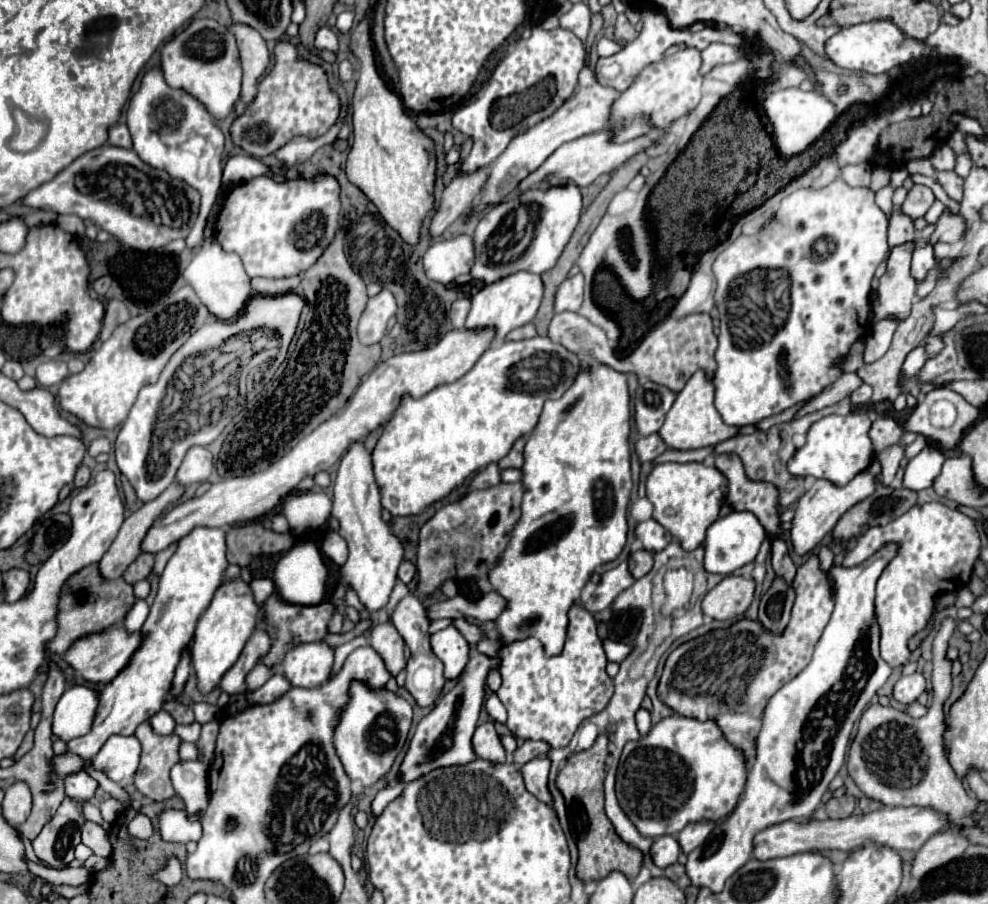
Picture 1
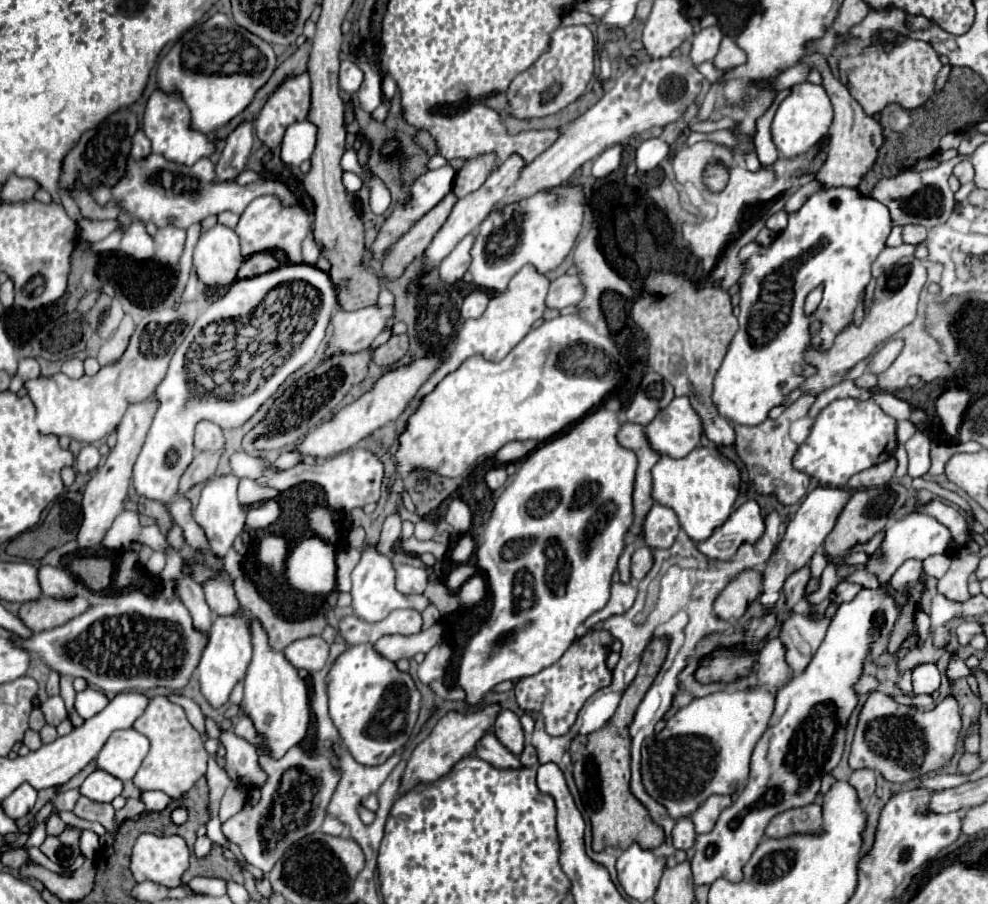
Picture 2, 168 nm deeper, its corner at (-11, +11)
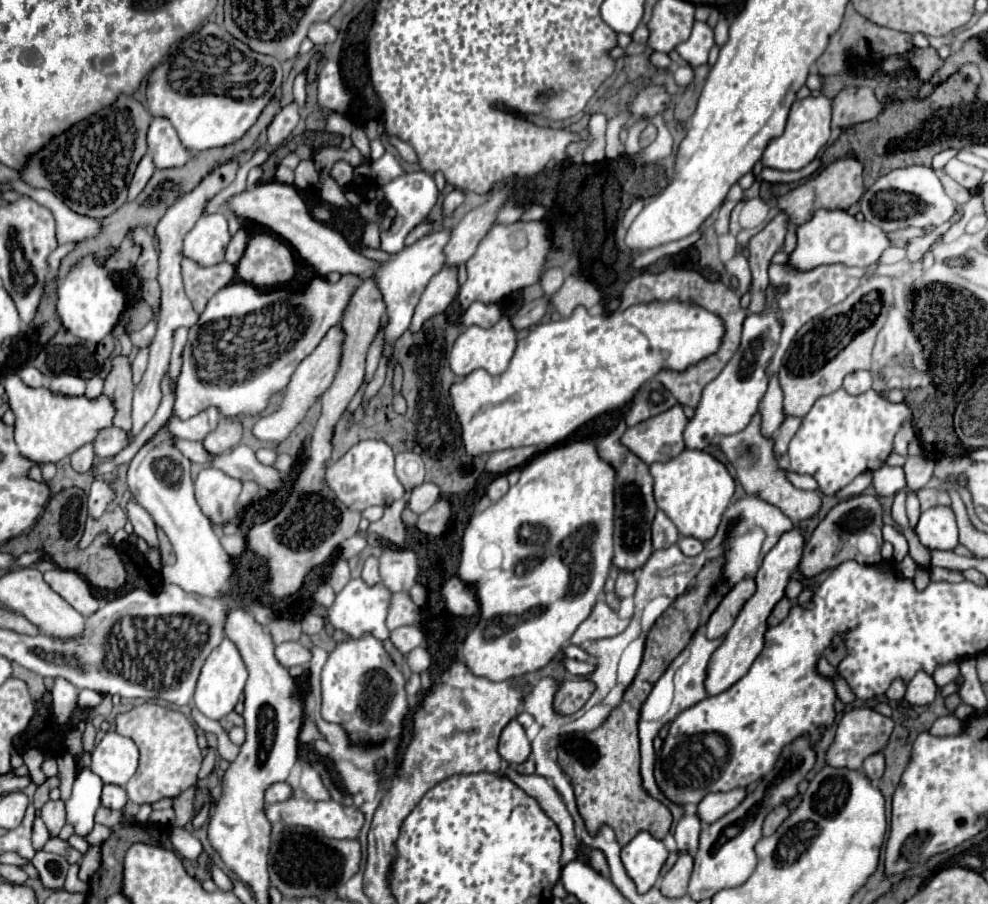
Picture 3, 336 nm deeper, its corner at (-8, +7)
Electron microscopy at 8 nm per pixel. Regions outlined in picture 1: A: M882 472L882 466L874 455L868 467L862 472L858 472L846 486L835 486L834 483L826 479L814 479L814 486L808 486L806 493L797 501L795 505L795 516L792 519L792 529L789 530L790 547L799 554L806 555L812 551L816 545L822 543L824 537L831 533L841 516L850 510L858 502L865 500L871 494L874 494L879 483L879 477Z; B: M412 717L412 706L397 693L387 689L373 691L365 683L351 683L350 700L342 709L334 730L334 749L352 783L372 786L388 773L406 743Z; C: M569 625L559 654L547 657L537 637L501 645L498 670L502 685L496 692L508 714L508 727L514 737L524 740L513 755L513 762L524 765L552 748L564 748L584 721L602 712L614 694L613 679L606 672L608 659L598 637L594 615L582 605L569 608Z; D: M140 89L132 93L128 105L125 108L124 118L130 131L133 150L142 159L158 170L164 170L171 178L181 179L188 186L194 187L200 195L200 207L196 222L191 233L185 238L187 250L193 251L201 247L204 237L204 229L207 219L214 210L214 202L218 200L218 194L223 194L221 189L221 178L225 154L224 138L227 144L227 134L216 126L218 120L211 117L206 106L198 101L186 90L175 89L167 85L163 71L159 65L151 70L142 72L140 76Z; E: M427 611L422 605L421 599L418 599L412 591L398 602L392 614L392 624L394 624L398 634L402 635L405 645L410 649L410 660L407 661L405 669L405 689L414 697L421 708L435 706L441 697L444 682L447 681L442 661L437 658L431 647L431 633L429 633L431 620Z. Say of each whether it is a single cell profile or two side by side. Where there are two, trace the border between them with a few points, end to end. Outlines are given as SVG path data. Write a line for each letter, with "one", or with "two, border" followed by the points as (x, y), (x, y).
A: one
B: one
C: two, border (524, 741), (526, 739), (541, 739), (552, 747)
D: one
E: one

